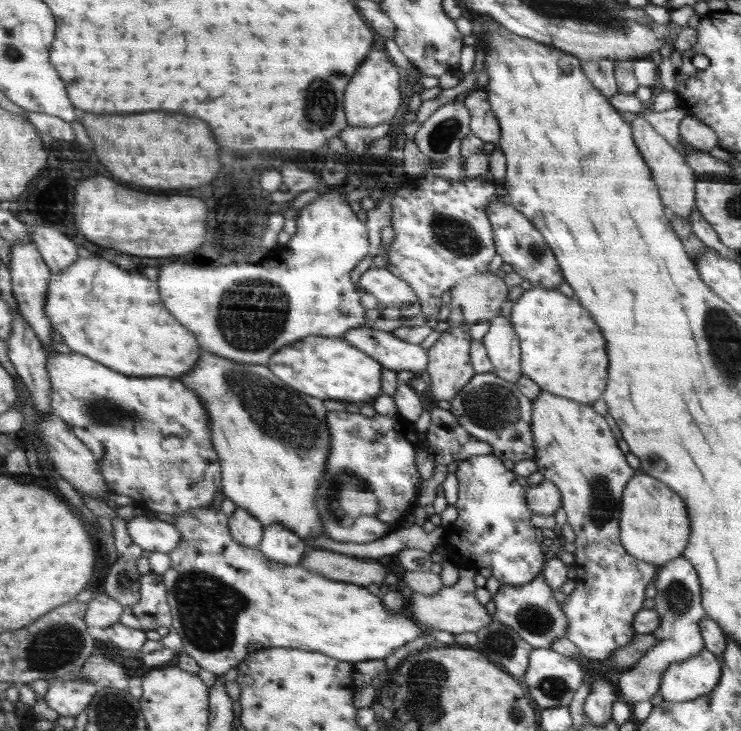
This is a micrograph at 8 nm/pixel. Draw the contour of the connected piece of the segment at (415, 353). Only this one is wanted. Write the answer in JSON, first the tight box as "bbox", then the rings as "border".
{"bbox":[342,327,427,375],"border":[[[357,327],[348,331],[342,339],[375,357],[390,371],[408,370],[420,375],[427,370],[427,350],[420,345],[392,337],[389,332]]]}

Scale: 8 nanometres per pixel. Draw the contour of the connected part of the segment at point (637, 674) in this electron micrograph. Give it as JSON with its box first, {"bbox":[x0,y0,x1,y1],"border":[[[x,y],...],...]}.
{"bbox":[615,555,706,704],"border":[[[684,555],[660,567],[655,584],[657,594],[653,598],[654,609],[660,615],[660,626],[652,632],[658,638],[658,644],[650,648],[636,665],[615,677],[618,700],[630,704],[650,701],[659,692],[663,676],[672,664],[683,663],[684,659],[700,655],[706,648],[701,629],[702,616],[706,614],[700,606],[700,583],[698,570]]]}

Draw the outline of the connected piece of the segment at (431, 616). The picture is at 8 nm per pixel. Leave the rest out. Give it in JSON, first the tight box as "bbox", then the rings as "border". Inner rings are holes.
{"bbox":[407,568,495,634],"border":[[[474,568],[461,569],[460,578],[456,584],[452,586],[442,585],[438,593],[434,593],[434,595],[411,592],[407,604],[408,612],[412,614],[418,624],[424,624],[430,630],[446,630],[446,632],[451,632],[452,634],[476,632],[490,626],[492,622],[495,622],[495,618],[489,616],[488,610],[474,596],[477,572],[478,570]]]}

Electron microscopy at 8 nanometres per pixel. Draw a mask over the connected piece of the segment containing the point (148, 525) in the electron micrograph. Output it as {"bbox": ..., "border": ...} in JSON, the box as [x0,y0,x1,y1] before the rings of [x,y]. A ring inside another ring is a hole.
{"bbox":[129,515,180,553],"border":[[[146,515],[134,516],[129,521],[132,538],[148,552],[169,553],[180,548],[180,530],[176,524],[150,518]]]}

